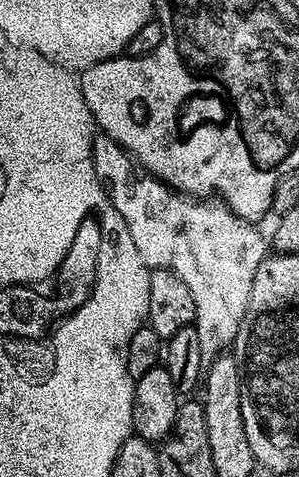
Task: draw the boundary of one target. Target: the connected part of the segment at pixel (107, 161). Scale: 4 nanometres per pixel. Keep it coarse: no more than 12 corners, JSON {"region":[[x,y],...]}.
{"region":[[95,137],[109,205],[150,270],[196,300],[200,360],[233,347],[259,227],[171,190]]}

